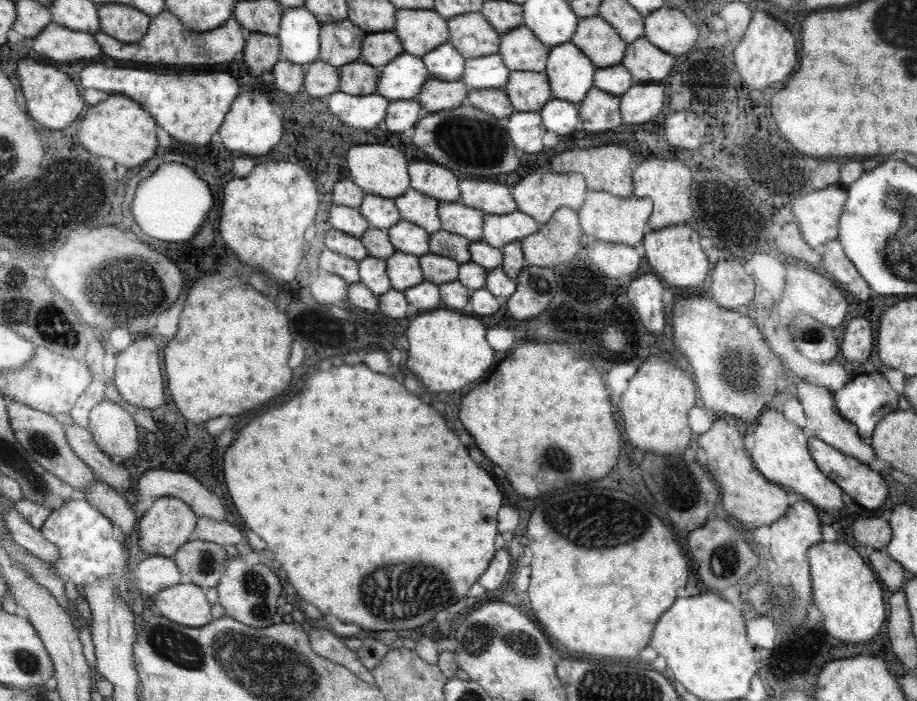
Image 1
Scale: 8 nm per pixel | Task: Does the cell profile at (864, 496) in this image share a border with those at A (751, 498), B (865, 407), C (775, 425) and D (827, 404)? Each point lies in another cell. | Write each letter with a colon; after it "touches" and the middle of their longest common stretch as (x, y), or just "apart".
A: apart
B: apart
C: touches (822, 471)
D: touches (837, 448)

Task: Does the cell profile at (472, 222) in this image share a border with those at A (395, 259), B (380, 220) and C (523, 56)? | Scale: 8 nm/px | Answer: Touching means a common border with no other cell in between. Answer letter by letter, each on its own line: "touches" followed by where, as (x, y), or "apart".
A: apart
B: apart
C: apart

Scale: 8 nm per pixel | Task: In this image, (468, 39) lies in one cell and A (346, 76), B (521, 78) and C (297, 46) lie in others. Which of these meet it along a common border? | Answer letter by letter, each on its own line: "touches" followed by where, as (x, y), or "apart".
A: apart
B: apart
C: apart

